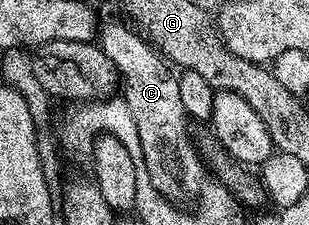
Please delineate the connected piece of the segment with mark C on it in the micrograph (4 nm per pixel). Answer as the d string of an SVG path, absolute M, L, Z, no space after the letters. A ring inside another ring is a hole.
M111 22L104 30L102 27L97 34L97 44L105 56L113 60L115 71L119 73L121 97L137 122L143 153L142 169L149 172L151 183L163 198L176 204L187 204L183 202L191 197L194 199L204 185L205 163L197 149L196 139L191 139L187 131L189 119L177 92L179 79L174 73L171 75L172 67L146 37L127 26Z

